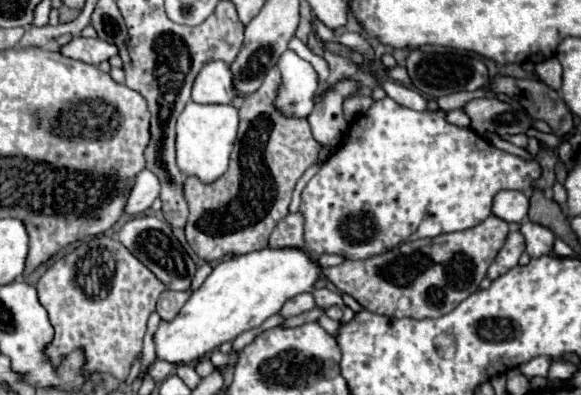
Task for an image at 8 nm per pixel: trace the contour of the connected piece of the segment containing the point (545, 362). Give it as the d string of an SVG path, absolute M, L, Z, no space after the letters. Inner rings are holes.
M544 356L532 358L530 362L518 366L518 370L520 370L524 376L528 376L528 378L532 378L532 376L546 376L546 374L548 374L548 368L550 368L550 360L544 358Z

